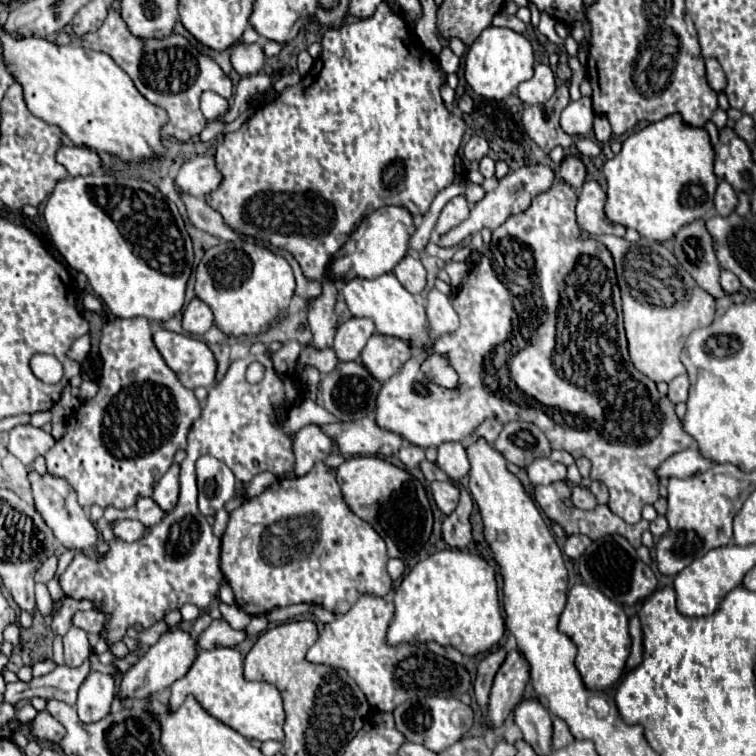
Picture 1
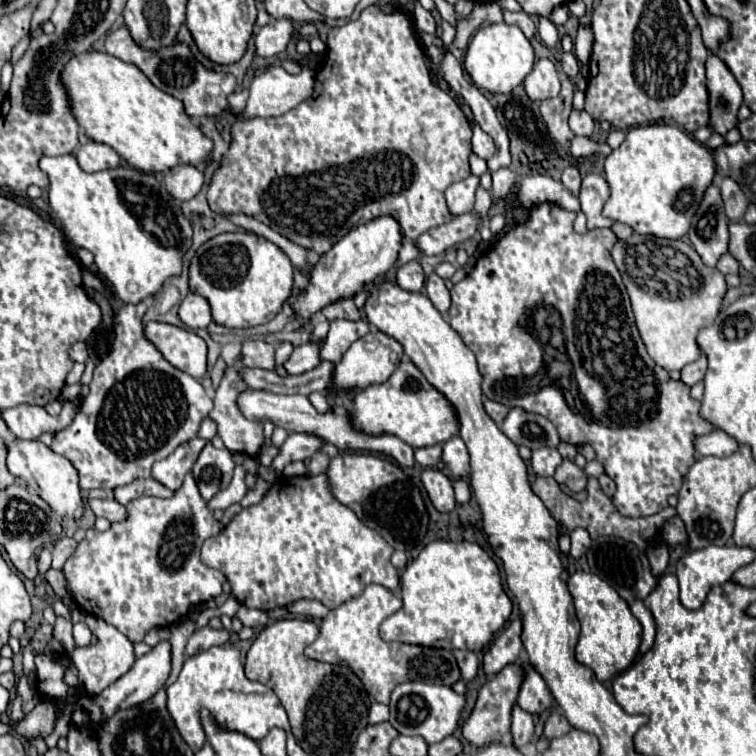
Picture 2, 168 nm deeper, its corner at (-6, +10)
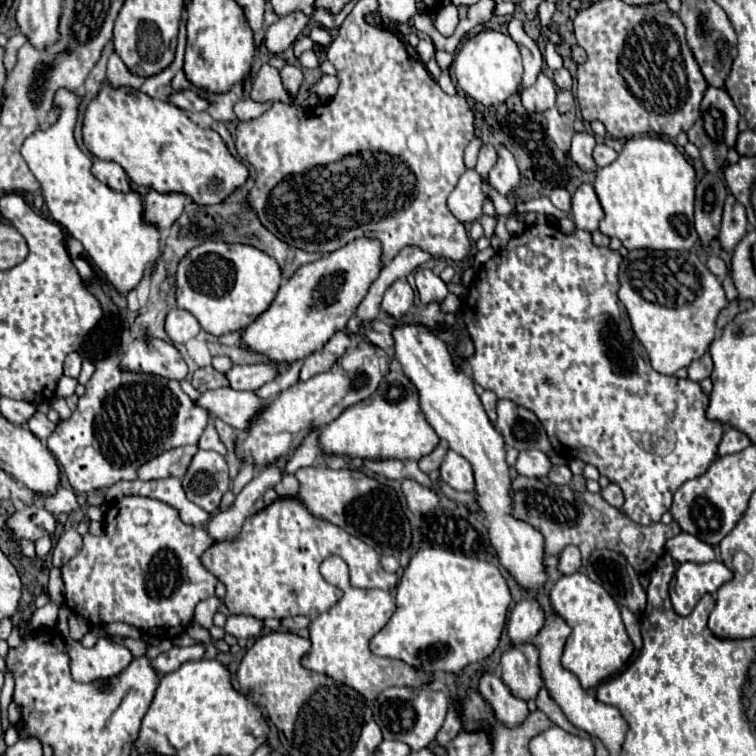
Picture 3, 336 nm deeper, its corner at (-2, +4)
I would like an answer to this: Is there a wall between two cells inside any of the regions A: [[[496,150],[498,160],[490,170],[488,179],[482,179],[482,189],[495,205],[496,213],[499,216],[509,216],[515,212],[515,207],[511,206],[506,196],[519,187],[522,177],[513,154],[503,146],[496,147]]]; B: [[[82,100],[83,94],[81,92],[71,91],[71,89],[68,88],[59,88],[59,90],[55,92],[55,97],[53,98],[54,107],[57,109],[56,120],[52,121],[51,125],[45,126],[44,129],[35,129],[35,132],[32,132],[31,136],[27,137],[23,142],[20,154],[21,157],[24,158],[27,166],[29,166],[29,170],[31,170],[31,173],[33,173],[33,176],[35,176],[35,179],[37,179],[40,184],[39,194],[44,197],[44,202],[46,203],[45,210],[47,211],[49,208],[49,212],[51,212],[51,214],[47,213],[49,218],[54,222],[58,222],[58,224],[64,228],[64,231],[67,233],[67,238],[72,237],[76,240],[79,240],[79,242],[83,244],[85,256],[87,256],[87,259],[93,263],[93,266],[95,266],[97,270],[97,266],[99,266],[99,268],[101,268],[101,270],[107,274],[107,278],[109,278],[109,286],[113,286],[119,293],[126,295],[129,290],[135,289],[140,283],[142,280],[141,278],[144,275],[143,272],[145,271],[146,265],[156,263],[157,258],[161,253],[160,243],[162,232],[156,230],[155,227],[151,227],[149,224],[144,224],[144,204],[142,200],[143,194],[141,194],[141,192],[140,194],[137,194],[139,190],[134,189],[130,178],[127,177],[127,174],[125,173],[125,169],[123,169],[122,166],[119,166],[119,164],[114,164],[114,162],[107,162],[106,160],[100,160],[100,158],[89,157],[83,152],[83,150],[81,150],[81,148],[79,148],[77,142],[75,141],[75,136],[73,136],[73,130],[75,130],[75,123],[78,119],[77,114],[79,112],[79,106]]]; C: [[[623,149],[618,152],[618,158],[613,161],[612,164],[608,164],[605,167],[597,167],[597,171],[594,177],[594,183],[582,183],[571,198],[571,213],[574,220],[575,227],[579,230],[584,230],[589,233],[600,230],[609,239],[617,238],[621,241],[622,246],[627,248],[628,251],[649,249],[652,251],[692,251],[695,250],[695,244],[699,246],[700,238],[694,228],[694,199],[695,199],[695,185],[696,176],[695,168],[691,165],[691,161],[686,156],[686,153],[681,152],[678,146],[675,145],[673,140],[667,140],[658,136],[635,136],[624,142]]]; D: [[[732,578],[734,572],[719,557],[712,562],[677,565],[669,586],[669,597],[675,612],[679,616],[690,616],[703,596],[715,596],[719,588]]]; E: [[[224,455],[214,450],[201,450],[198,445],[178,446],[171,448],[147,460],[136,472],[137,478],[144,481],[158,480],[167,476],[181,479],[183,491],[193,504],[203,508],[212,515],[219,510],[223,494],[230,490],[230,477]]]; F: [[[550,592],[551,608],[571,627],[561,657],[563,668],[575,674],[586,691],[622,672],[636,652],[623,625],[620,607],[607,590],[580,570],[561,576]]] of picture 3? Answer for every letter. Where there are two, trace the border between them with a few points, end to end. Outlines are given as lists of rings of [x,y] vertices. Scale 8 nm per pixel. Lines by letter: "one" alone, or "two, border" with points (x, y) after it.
A: two, border (488, 179), (488, 182), (505, 197)
B: two, border (93, 158), (91, 160), (91, 172), (97, 178), (115, 191), (128, 192), (133, 188)
C: two, border (592, 183), (591, 185), (603, 213), (598, 222), (598, 228)
D: one
E: two, border (198, 448), (191, 457), (182, 479)
F: one

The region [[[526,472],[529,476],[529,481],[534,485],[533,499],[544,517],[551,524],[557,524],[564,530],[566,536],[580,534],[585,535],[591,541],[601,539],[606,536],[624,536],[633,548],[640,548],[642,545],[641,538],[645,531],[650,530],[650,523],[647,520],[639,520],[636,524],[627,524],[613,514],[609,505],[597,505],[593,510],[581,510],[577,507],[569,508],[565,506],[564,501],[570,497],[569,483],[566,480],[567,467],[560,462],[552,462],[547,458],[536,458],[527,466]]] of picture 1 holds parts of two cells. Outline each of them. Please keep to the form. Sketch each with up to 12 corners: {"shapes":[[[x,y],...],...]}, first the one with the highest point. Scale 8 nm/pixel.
{"shapes":[[[547,458],[527,466],[534,486],[567,481],[567,467]],[[567,481],[534,486],[533,499],[566,536],[594,541],[624,536],[633,548],[650,530],[642,519],[627,524],[609,505],[569,508]]]}

